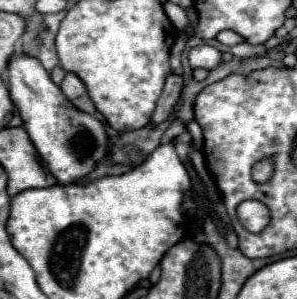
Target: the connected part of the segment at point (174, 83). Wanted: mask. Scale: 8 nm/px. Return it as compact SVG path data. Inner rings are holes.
M170 75L170 77L166 79L164 91L162 91L158 103L156 103L156 109L154 109L154 113L152 113L150 125L160 125L160 123L164 123L164 121L170 117L170 113L172 113L176 101L178 101L178 97L180 97L182 85L184 85L184 79L178 77L178 75Z

